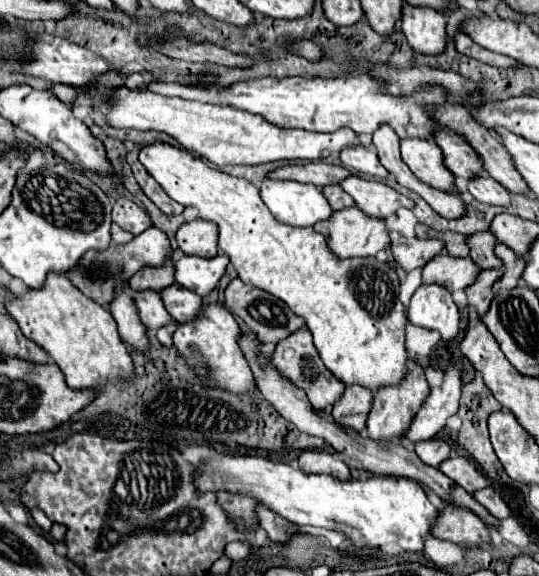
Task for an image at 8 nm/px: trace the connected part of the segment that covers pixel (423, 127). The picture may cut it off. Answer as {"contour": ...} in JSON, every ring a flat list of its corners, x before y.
{"contour":[[350,75,336,79,322,77,262,77,262,79,246,79,232,83,226,91,220,93,220,101,234,109,242,109,254,115,262,115,268,123,282,129,306,129,330,133,342,127,350,127,358,135,372,135,380,121,388,121,392,129,396,129,398,137,424,137,430,139,436,129,436,121,424,113,424,105,440,105,446,103,446,93,438,87,422,89,412,95,386,95,380,93,386,85,380,79,370,75]]}

